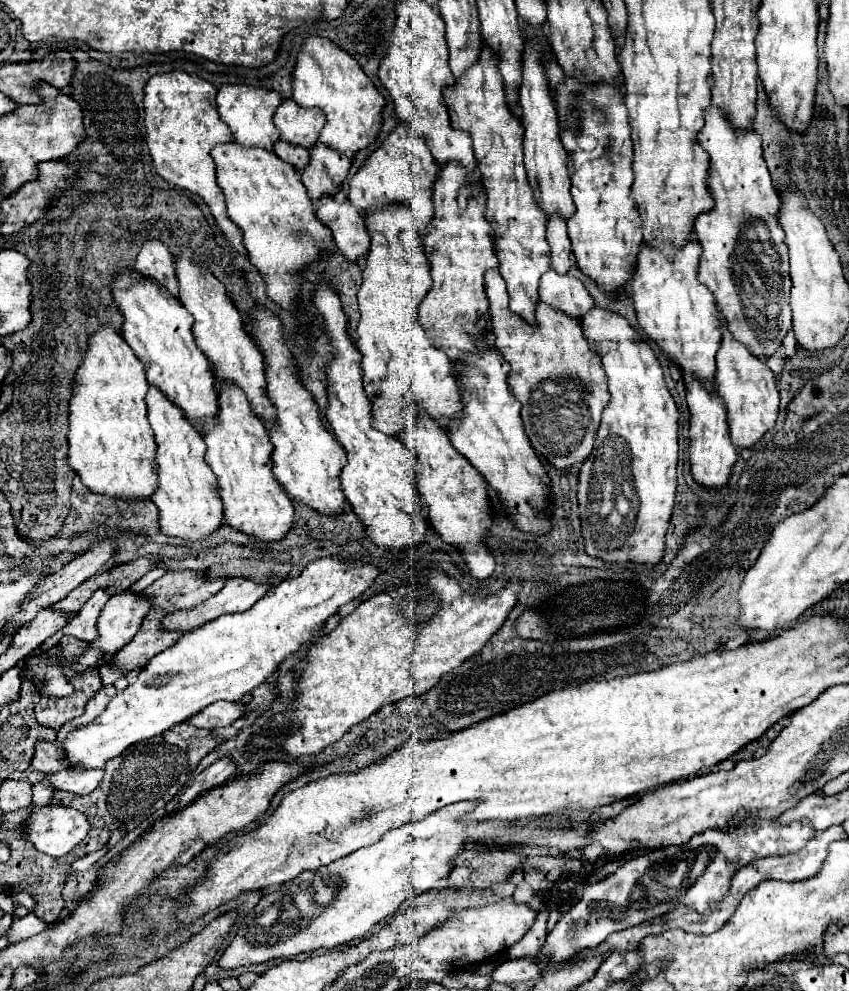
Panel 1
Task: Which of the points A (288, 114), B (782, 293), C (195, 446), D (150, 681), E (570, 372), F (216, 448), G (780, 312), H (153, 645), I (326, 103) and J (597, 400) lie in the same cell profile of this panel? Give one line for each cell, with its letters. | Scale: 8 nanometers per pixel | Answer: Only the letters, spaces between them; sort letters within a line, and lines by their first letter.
A
B G
C
D
E J
F
H
I

